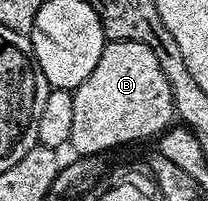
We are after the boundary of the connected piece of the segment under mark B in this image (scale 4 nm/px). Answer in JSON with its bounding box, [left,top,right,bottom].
[68,40,174,156]

